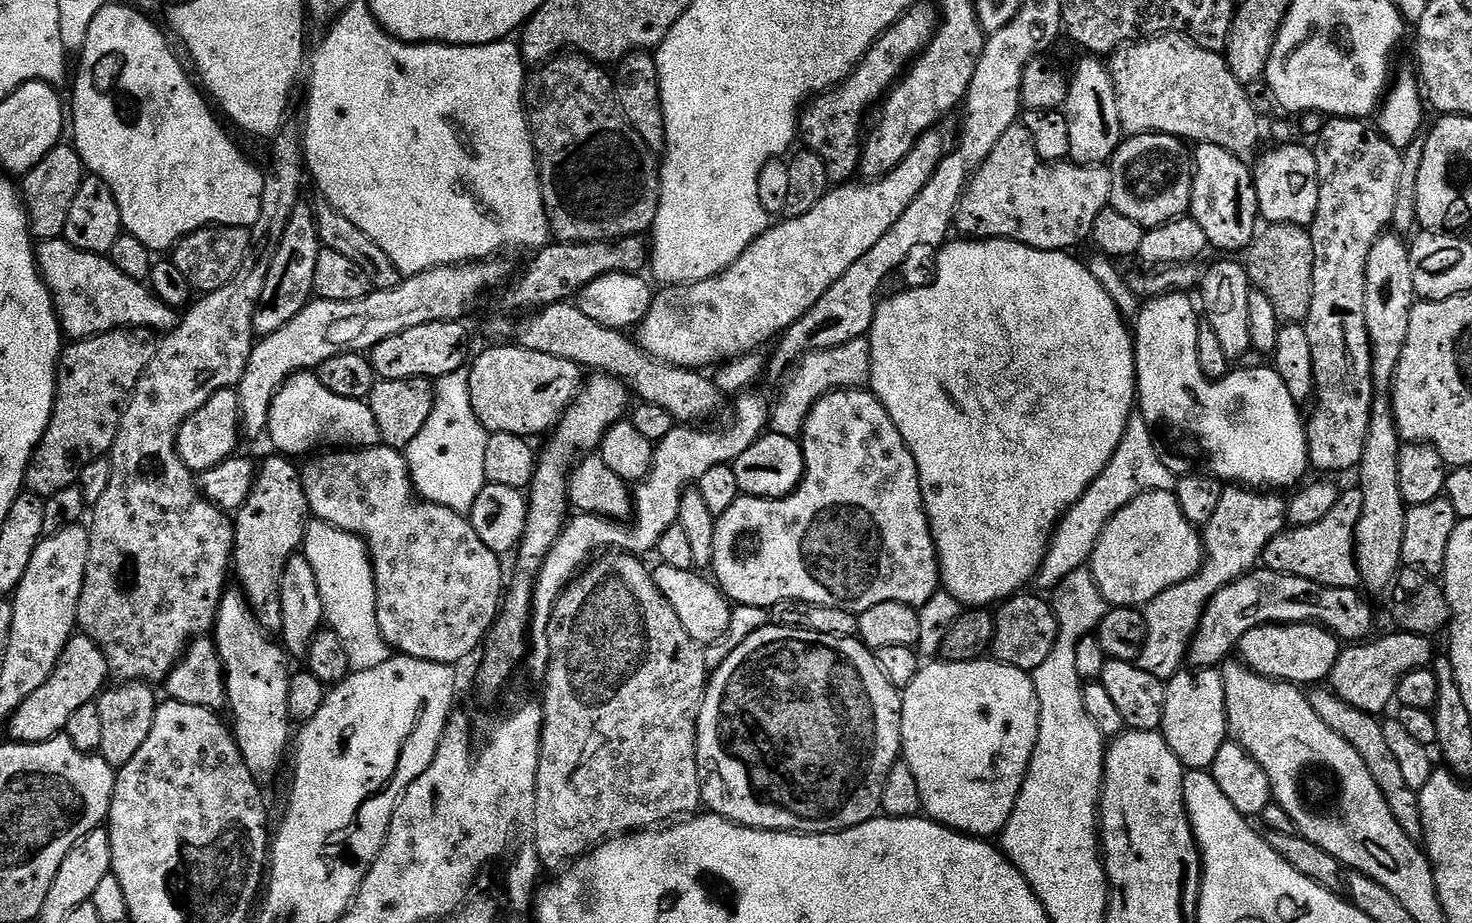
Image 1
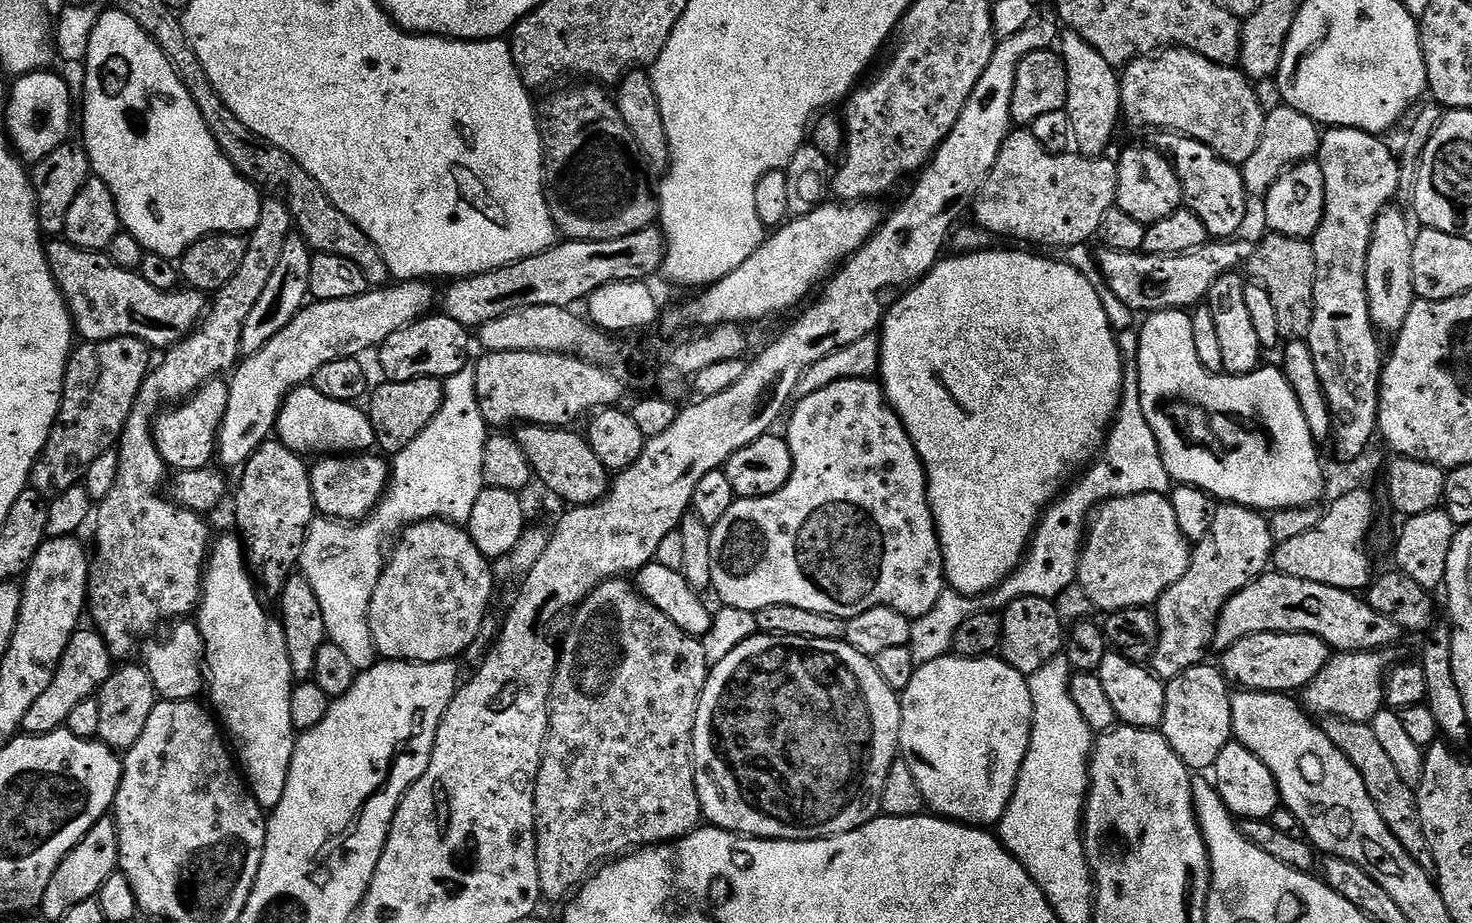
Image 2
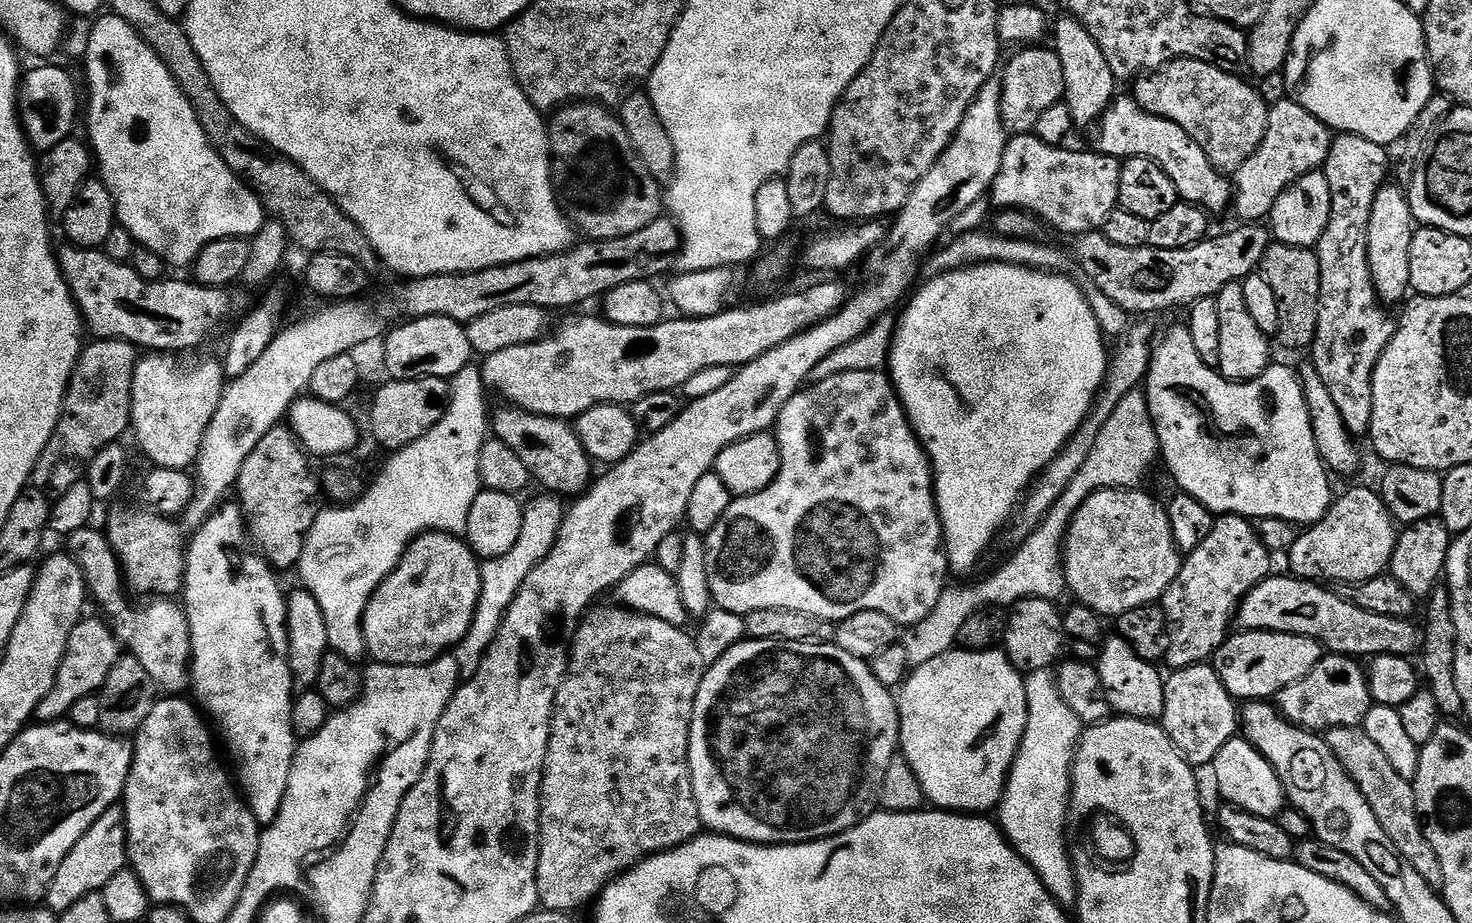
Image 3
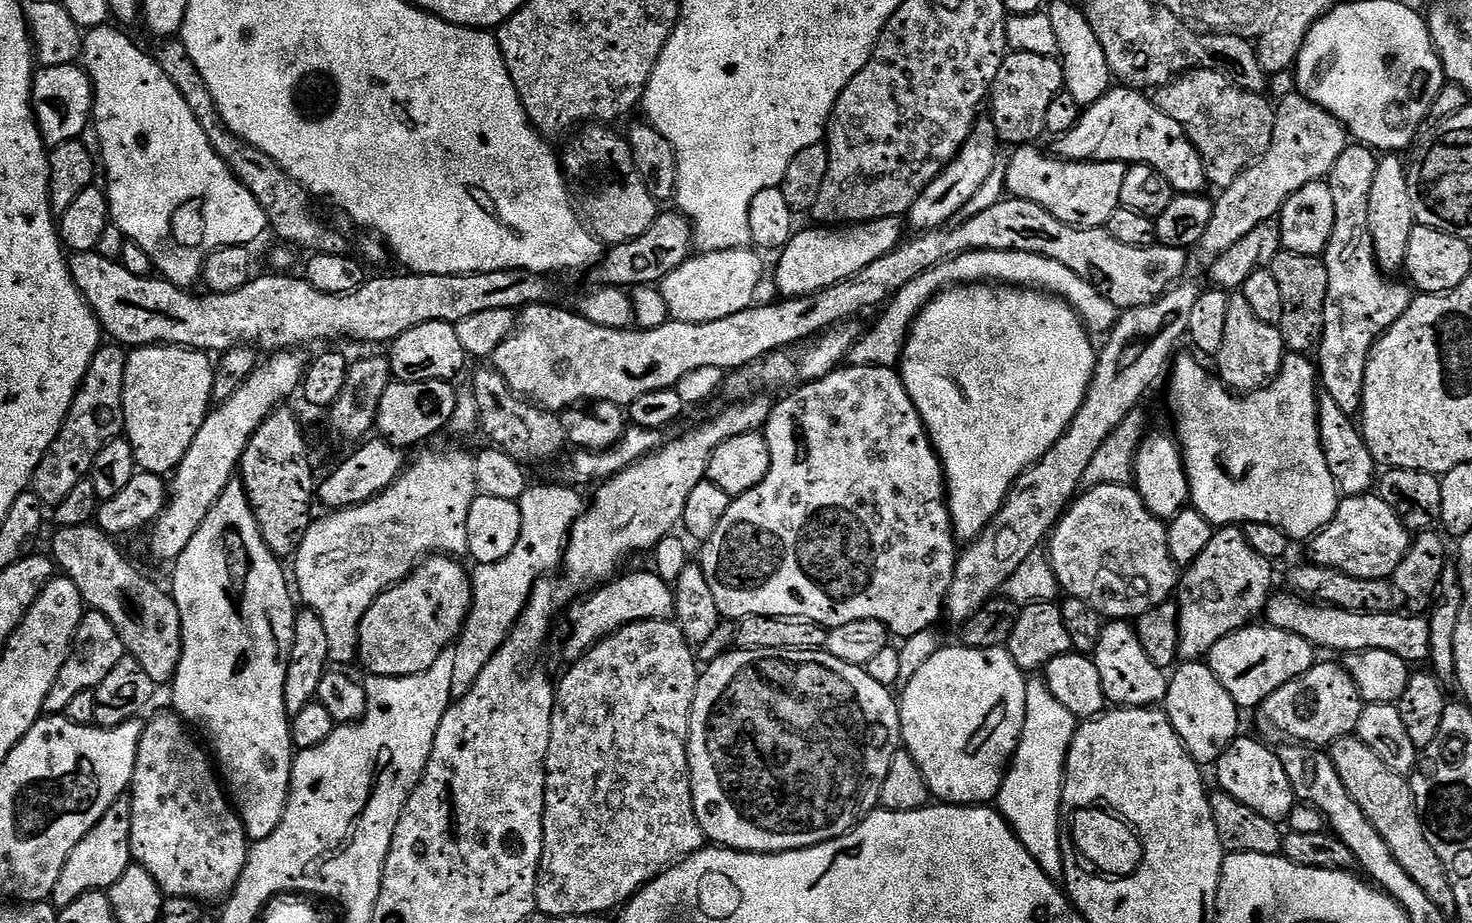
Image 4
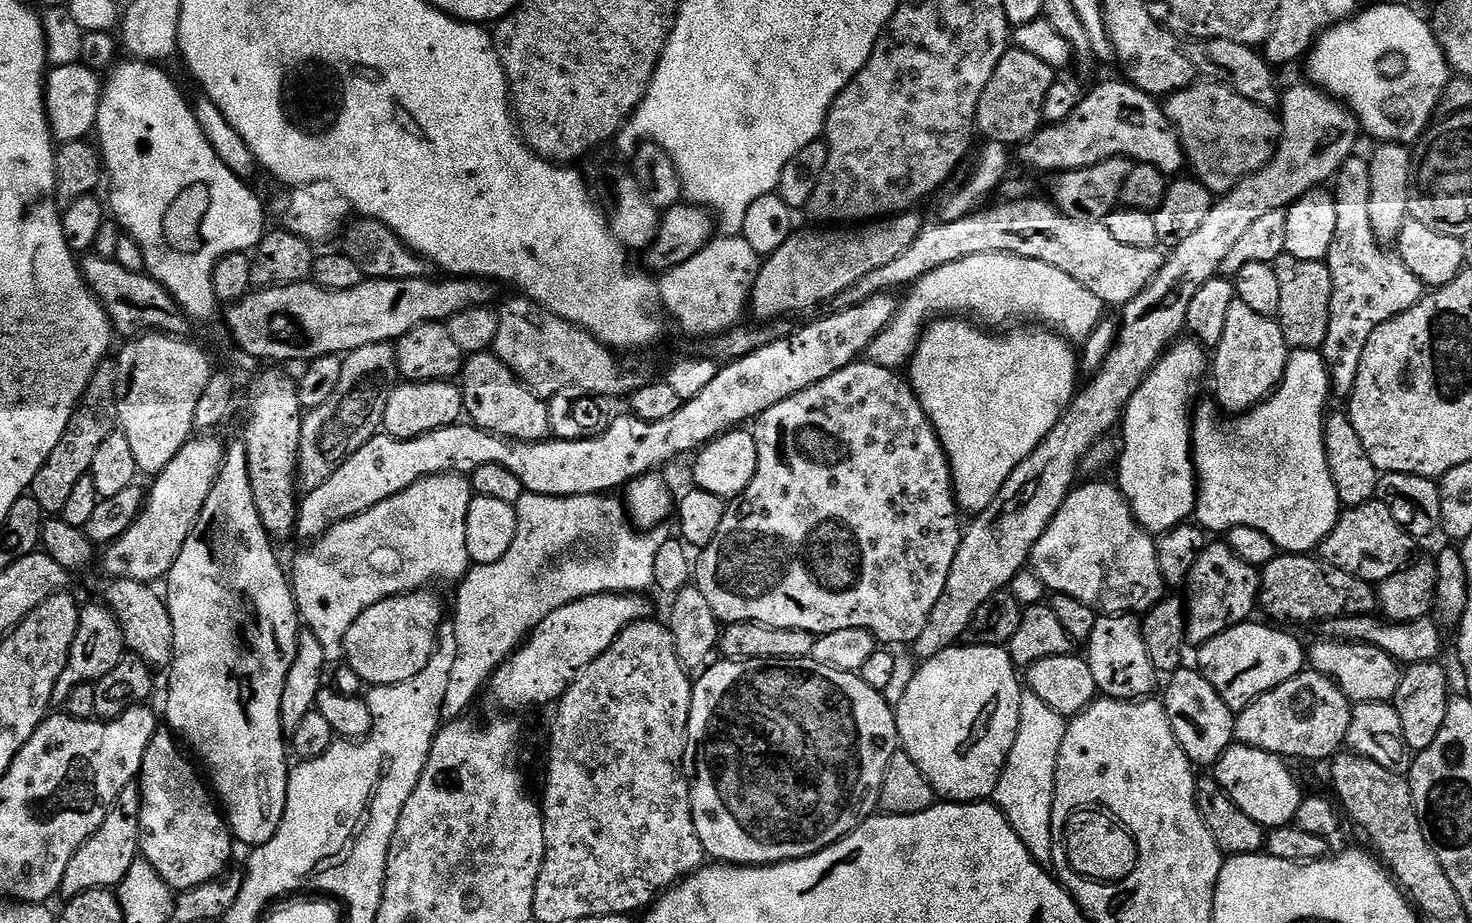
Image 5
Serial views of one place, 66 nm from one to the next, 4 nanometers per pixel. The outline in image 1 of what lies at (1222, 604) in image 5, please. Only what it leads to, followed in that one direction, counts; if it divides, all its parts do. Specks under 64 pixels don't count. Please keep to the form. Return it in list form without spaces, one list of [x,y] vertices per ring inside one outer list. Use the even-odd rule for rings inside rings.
[[[1243,486],[1224,488],[1222,498],[1218,498],[1214,515],[1202,529],[1204,562],[1200,571],[1186,582],[1170,586],[1170,590],[1162,590],[1158,598],[1143,605],[1146,642],[1135,664],[1146,670],[1146,674],[1154,674],[1154,678],[1167,682],[1185,667],[1188,648],[1200,629],[1204,611],[1208,609],[1208,603],[1212,601],[1214,594],[1230,586],[1230,582],[1240,580],[1253,571],[1261,563],[1269,542],[1285,531],[1288,505],[1285,497],[1280,496],[1283,495]]]

